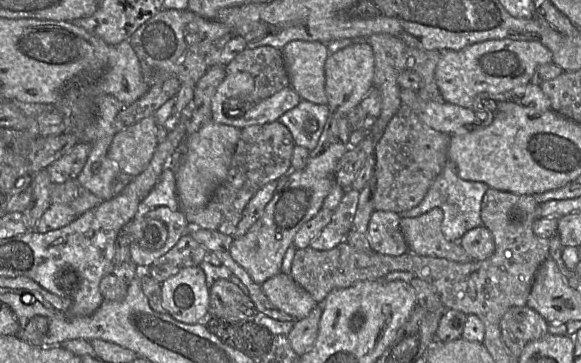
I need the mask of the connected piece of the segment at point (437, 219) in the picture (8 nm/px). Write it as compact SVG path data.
M433 208L413 218L401 218L400 230L407 242L408 251L426 257L437 257L458 263L472 261L471 256L458 242L445 239L441 232L443 213Z

